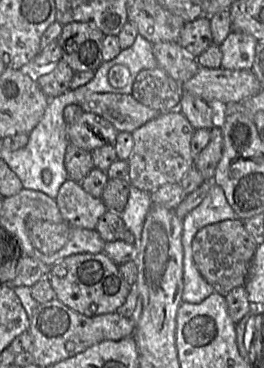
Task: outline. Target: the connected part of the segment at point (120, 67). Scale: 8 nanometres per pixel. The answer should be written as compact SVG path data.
M138 34L132 46L121 50L113 60L102 62L90 82L49 101L80 105L83 98L91 93L131 94L138 73L155 68L158 68L158 63L153 54L153 44Z

